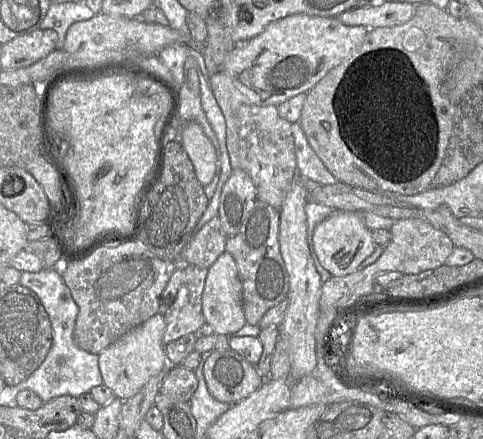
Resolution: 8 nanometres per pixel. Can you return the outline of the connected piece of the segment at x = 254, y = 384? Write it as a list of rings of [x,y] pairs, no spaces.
[[[213,349],[204,363],[203,374],[211,396],[229,404],[248,397],[265,380],[255,365],[232,349]]]

